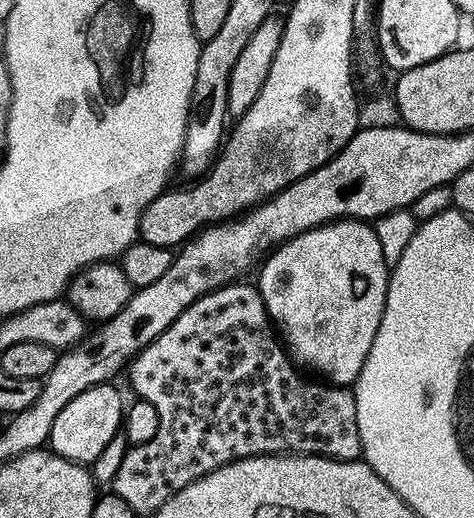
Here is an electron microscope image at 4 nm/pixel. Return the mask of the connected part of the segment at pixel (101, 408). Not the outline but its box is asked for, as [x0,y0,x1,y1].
[50,383,126,463]

